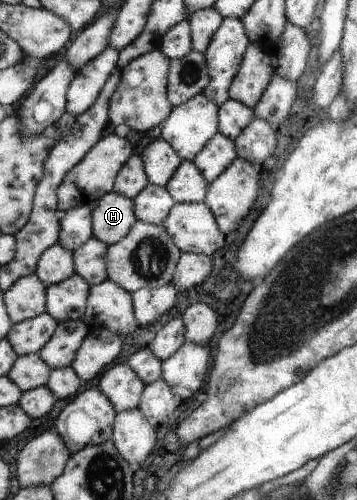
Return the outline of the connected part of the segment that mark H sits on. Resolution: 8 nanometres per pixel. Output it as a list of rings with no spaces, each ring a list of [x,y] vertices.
[[[115,191],[93,204],[93,237],[108,246],[120,243],[136,225],[135,200]]]

